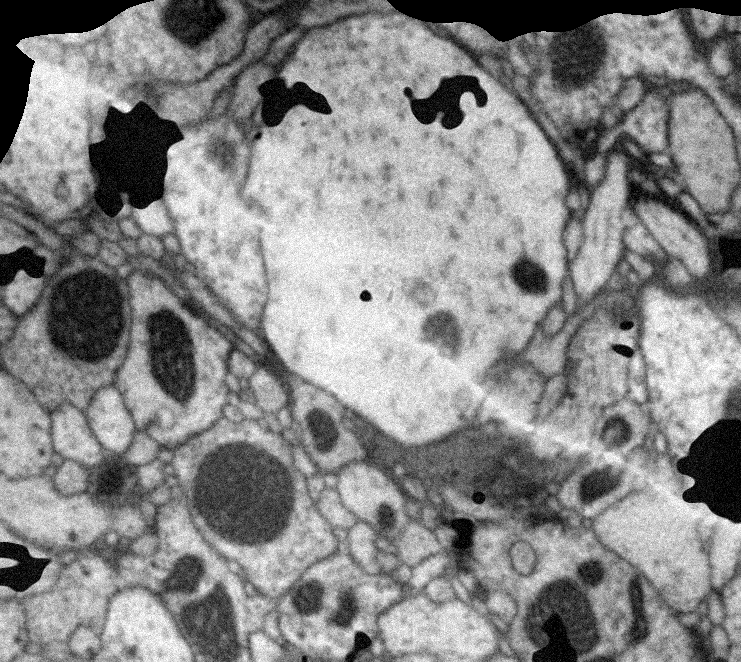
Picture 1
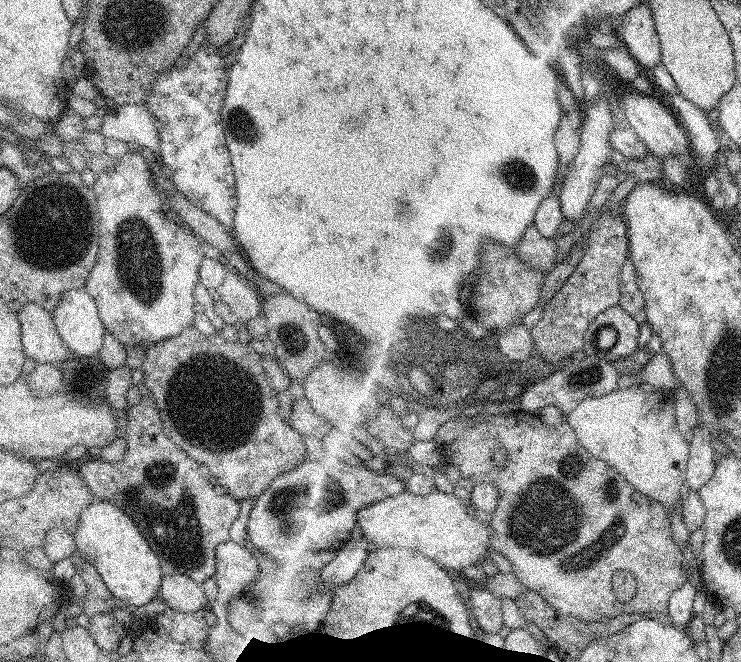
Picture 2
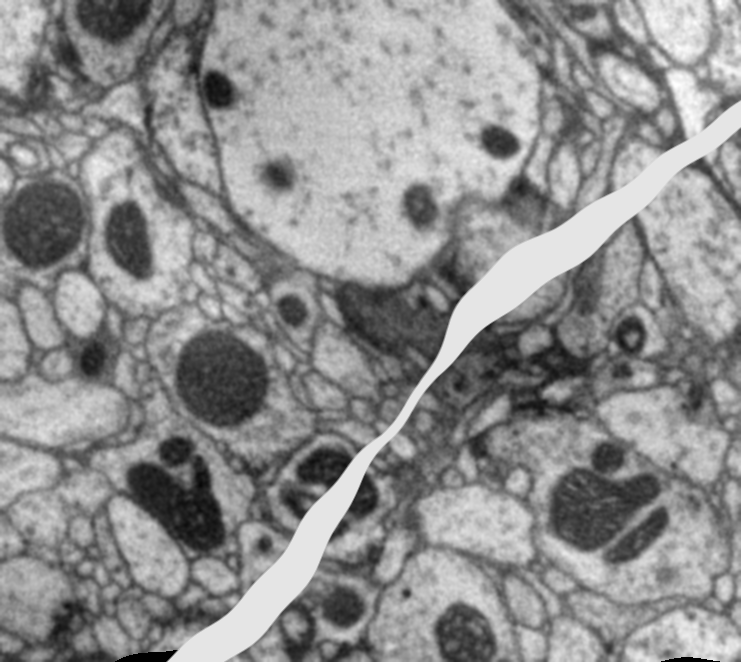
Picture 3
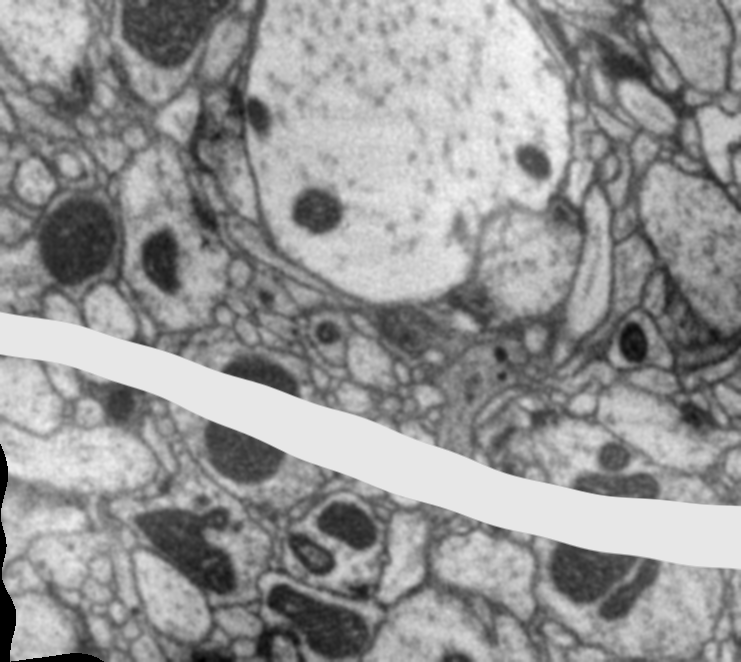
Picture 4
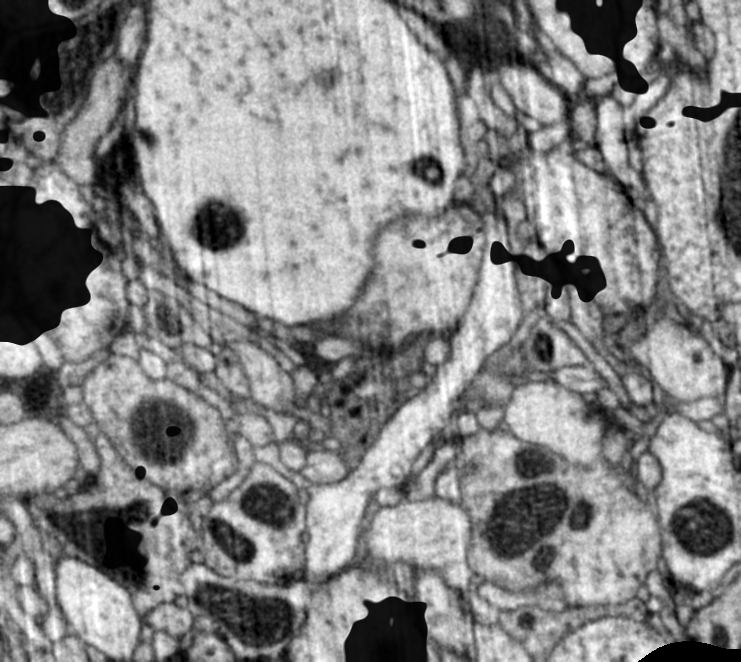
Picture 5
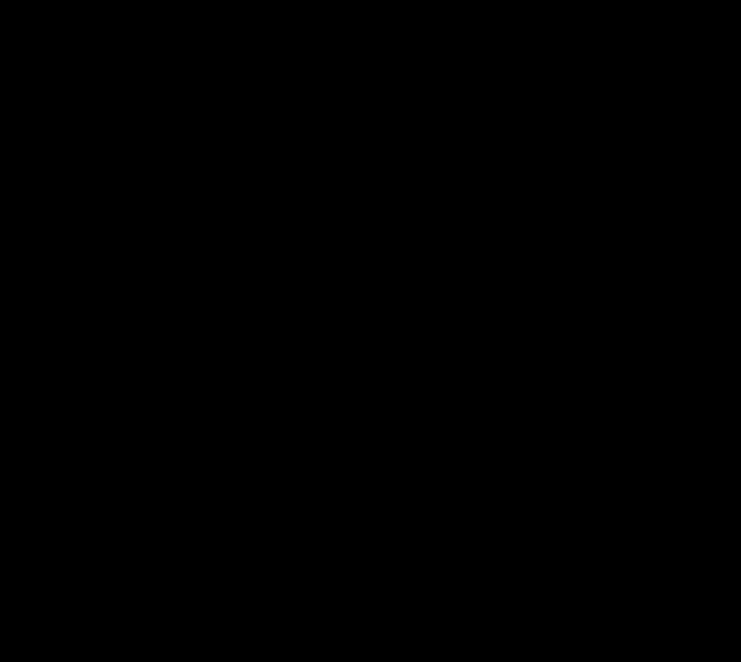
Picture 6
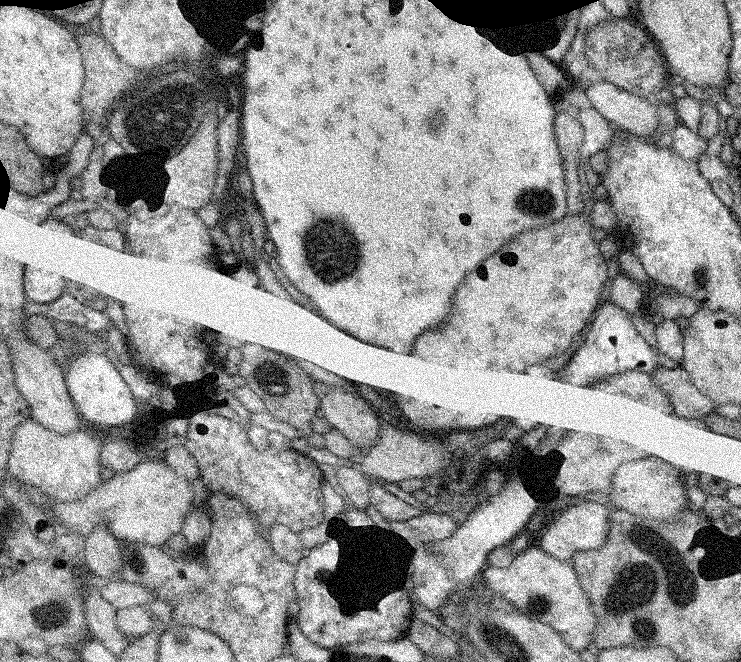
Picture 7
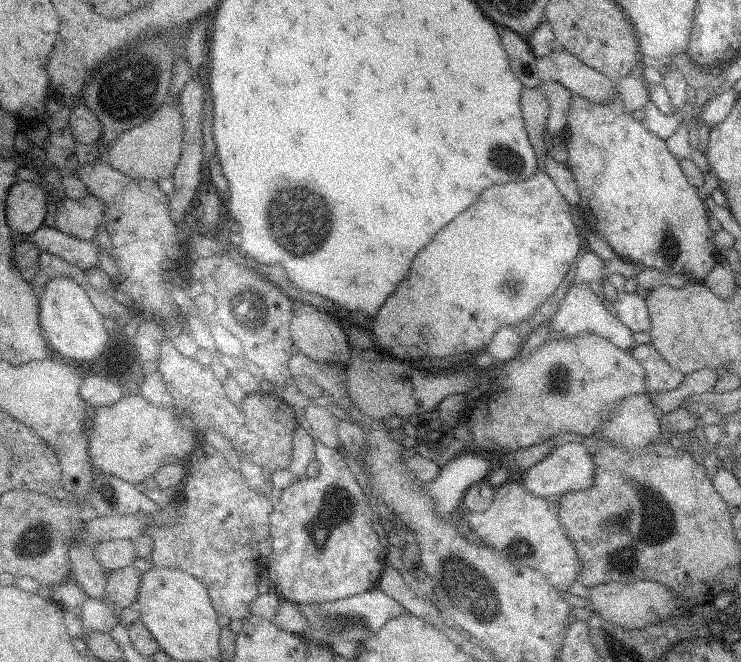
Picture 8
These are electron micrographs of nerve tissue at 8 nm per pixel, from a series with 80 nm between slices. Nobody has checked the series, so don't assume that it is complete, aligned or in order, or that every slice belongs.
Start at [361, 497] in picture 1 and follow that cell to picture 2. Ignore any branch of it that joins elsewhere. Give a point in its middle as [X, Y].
[335, 396]

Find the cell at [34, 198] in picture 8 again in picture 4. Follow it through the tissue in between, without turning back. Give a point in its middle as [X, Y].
[35, 182]

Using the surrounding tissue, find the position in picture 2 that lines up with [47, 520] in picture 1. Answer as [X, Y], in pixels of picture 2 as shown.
[17, 427]

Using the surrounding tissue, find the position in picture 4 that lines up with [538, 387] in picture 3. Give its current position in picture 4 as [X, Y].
[549, 393]

